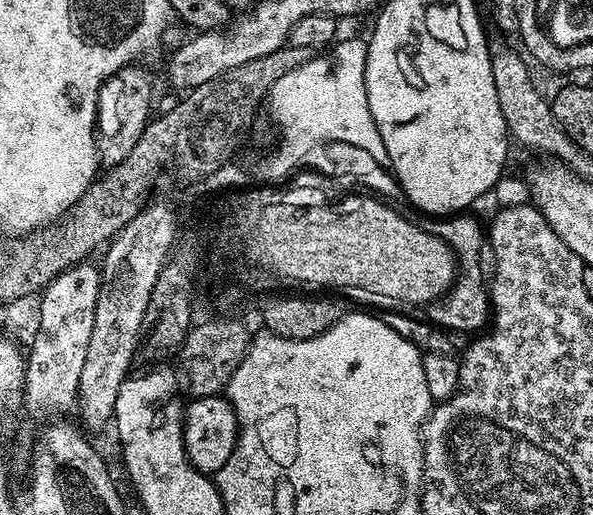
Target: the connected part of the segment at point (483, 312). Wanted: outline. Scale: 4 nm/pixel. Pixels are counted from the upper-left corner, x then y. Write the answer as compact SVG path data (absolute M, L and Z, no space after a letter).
M452 214L447 218L438 216L425 215L422 220L422 226L430 234L434 234L438 238L442 238L456 254L458 261L458 275L456 283L452 285L450 291L439 302L431 305L430 311L433 316L430 316L431 323L439 326L444 330L456 332L468 332L476 323L487 325L490 320L490 288L486 283L486 272L484 276L484 252L486 256L486 232L474 217L468 216L472 214Z

